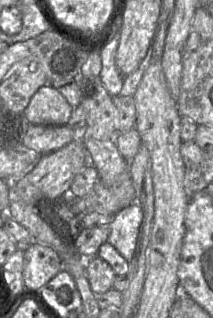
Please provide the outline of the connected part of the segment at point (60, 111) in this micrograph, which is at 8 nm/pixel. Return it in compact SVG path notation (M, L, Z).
M44 85L32 96L20 120L32 125L66 125L73 109L58 89Z

